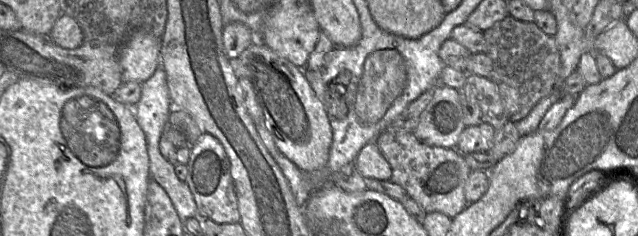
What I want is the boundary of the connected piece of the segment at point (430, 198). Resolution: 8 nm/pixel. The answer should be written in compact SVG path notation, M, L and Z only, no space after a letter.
M384 130L376 139L378 148L392 169L390 181L400 185L414 201L426 212L441 212L453 219L462 212L468 202L465 197L465 185L471 168L464 155L456 148L430 146L419 141L413 132L403 130Z

